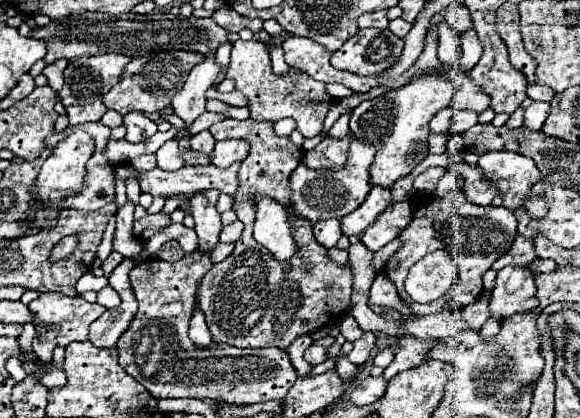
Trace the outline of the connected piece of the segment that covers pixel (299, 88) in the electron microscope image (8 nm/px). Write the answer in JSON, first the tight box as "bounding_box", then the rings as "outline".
{"bounding_box":[226,30,336,138],"outline":[[[282,30],[280,34],[270,36],[270,42],[260,42],[260,40],[234,42],[226,78],[234,80],[236,90],[240,90],[248,98],[248,110],[250,110],[252,120],[278,122],[282,118],[294,118],[298,124],[296,130],[304,138],[312,138],[312,136],[320,134],[324,118],[326,118],[328,110],[336,104],[336,98],[332,98],[326,92],[326,84],[312,80],[300,68],[290,68],[286,74],[274,74],[272,64],[270,64],[270,48],[282,46],[286,38],[288,38],[288,32]]]}

